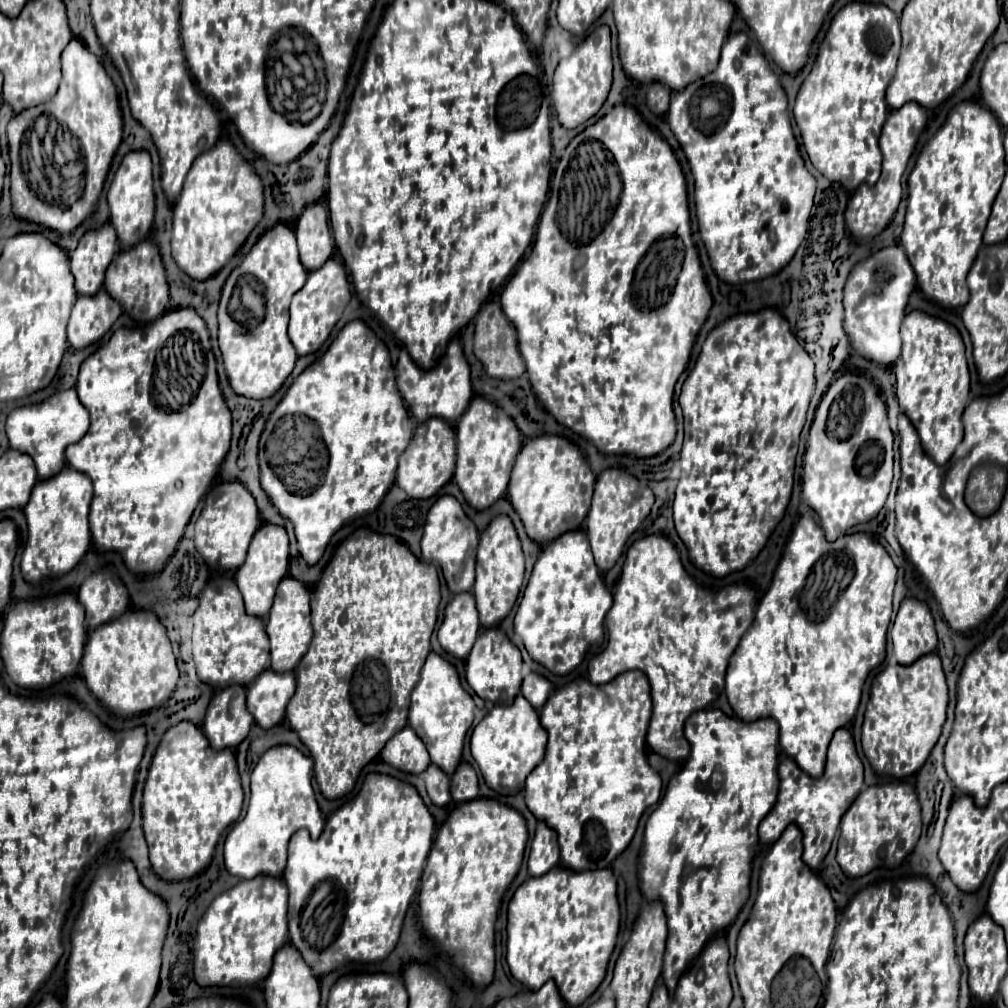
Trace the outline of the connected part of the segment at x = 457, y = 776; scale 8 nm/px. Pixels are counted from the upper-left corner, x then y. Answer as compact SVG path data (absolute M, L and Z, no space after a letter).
M461 762L457 772L451 776L451 796L455 802L469 802L479 796L477 774L467 762Z

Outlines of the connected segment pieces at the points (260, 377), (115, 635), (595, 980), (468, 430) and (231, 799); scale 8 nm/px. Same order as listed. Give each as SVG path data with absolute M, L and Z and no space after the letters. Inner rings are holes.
M279 224L267 230L259 242L251 248L251 252L243 258L243 262L231 272L219 304L219 348L223 354L225 372L229 376L229 384L237 394L245 398L271 398L293 372L297 362L297 352L287 336L287 322L289 322L289 304L295 292L303 288L307 280L307 272L299 262L299 250L295 246L295 232L285 224ZM243 274L251 274L265 284L265 298L267 298L267 314L261 324L247 330L239 322L235 322L229 312L227 304L233 294L237 280Z
M127 610L117 620L107 622L107 626L91 630L81 660L81 672L93 696L123 718L159 708L171 698L179 678L167 632L157 616L147 610Z
M553 868L541 878L521 884L509 902L507 964L521 984L539 990L545 980L555 980L569 1006L583 1004L603 982L619 932L617 884L611 870L573 872Z
M481 396L471 400L463 418L459 418L459 422L455 424L455 430L457 430L455 482L463 492L467 504L481 512L507 494L511 468L515 464L515 456L521 450L521 434L509 416L505 416L497 406L493 406Z
M179 722L177 726L171 726L157 746L143 790L143 830L149 844L153 872L165 882L179 882L201 874L209 866L223 830L239 818L241 806L243 788L233 750L213 750L203 730L191 722Z

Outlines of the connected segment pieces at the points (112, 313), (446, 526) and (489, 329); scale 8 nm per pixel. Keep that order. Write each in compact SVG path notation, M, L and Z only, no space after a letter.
M99 290L99 294L91 298L79 296L67 326L67 340L73 348L81 350L89 344L99 342L121 316L121 306L107 294L107 290Z
M453 496L439 498L427 514L425 532L423 532L423 538L421 538L421 550L423 550L425 562L433 562L433 564L441 566L447 588L453 594L469 592L473 588L477 544L479 544L479 532L477 532L475 524L465 516L461 504Z
M487 302L475 316L475 356L491 378L513 380L525 372L525 362L523 362L523 358L519 354L519 346L517 346L517 332L507 322L507 318L497 302Z

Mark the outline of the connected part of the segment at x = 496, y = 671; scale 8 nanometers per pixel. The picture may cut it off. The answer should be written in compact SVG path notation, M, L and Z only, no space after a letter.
M487 628L477 638L469 658L467 658L467 684L475 690L475 694L493 704L509 706L519 694L519 686L523 682L521 674L521 652L499 628Z

